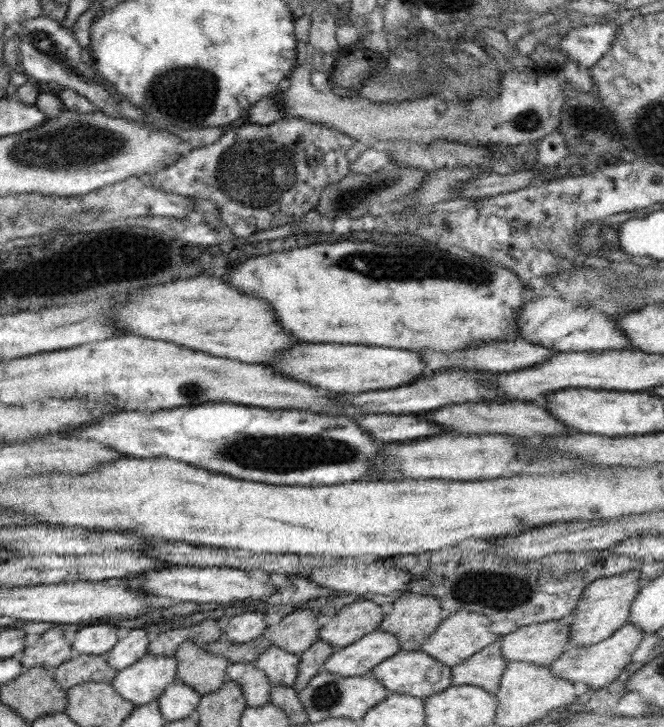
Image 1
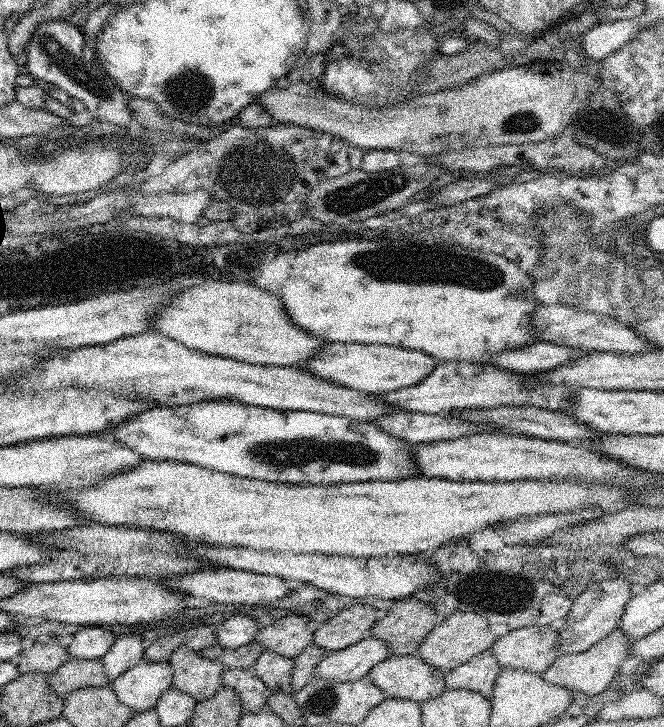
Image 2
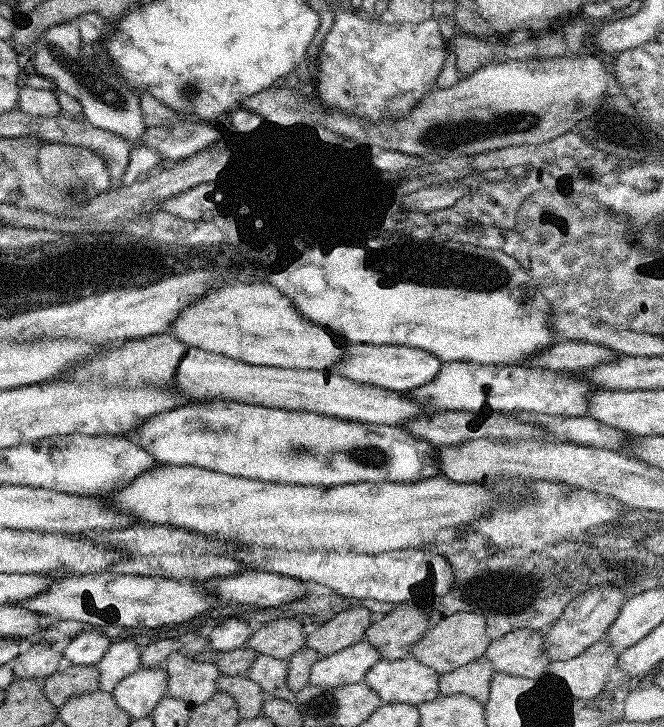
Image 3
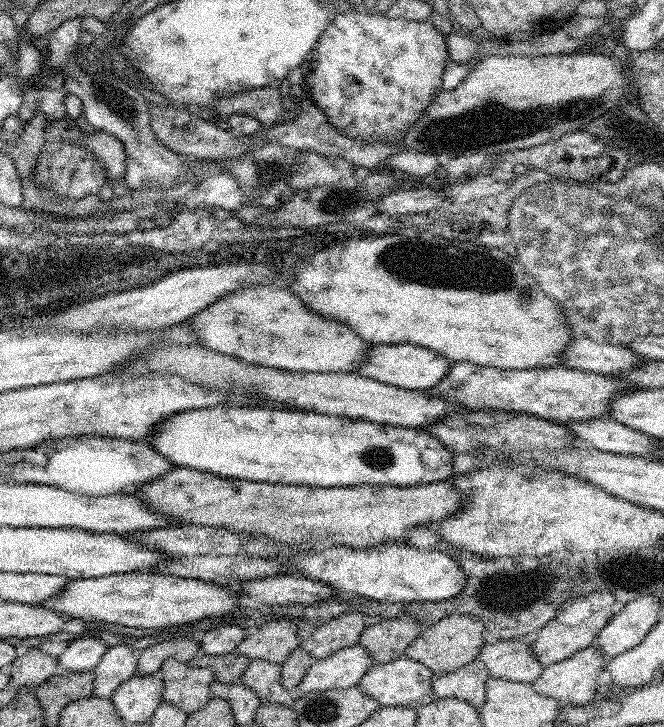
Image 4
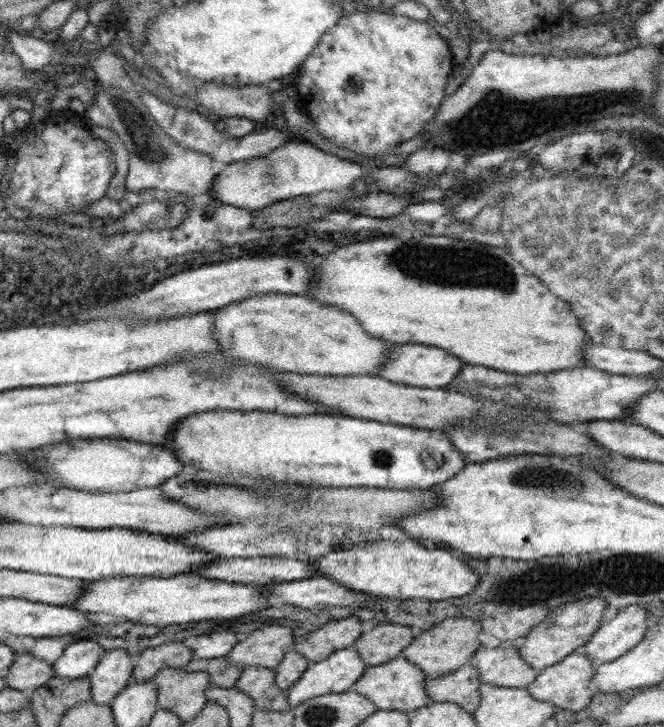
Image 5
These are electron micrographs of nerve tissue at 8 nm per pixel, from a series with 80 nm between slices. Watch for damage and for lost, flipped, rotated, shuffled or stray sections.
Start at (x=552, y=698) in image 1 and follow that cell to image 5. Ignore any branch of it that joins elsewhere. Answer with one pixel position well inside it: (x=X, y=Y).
(x=504, y=712)

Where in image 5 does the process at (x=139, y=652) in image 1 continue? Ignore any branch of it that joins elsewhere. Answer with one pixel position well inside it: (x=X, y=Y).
(x=115, y=670)

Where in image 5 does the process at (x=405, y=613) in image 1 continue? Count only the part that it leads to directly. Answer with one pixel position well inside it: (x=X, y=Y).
(x=384, y=643)

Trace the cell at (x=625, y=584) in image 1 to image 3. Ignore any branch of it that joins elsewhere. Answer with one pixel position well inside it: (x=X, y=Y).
(x=588, y=618)

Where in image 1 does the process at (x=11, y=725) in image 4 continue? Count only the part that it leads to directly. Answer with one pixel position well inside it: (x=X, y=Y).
(x=34, y=694)

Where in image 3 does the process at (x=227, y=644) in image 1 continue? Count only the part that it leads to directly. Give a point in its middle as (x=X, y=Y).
(x=236, y=663)

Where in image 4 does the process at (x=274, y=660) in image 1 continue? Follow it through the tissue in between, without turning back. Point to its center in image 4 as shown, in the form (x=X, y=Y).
(x=264, y=677)

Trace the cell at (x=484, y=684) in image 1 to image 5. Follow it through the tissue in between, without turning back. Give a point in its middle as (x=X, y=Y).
(x=463, y=687)

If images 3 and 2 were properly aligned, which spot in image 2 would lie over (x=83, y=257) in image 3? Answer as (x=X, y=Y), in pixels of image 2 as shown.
(x=83, y=257)

